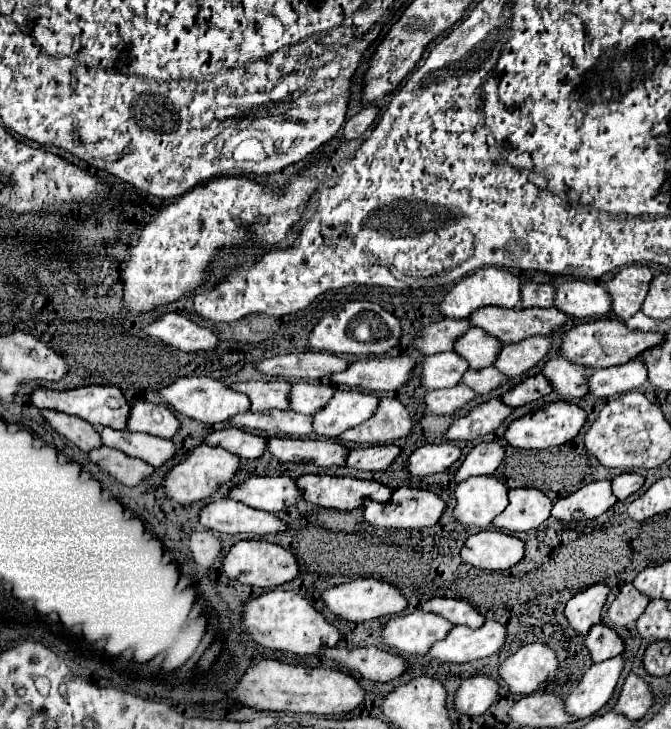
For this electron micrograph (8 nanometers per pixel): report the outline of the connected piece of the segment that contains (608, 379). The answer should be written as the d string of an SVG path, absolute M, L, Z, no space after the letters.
M634 358L622 366L594 370L586 378L588 396L594 396L594 398L618 396L618 394L636 390L644 384L646 384L646 368L642 366L642 362L638 358Z

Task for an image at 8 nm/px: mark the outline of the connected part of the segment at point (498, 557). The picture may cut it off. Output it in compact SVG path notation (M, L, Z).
M482 530L470 536L460 556L480 570L508 570L524 556L524 542L500 530Z

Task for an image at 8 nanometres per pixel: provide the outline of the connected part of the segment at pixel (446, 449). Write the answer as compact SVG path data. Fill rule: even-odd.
M426 444L416 448L406 460L410 476L428 476L450 468L460 458L460 448L454 444Z

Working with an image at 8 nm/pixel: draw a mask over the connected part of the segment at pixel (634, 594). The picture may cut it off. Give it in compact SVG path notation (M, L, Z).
M626 584L606 612L608 622L612 626L626 626L628 622L634 622L644 612L648 602L650 600L644 594L640 594L632 584Z

